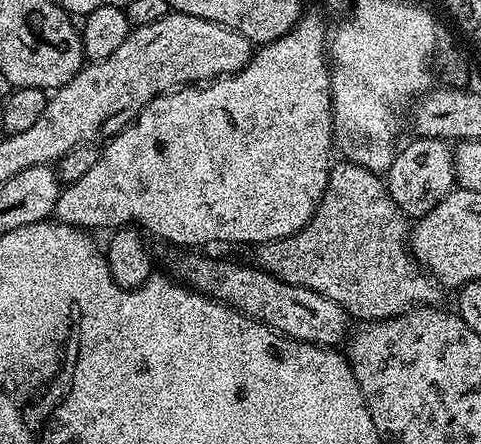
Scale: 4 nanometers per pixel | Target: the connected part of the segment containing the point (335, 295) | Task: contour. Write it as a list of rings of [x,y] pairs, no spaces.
[[[338,161],[331,166],[330,180],[326,186],[326,192],[308,225],[304,225],[296,233],[292,233],[288,237],[277,239],[275,243],[259,243],[253,248],[253,251],[255,259],[253,259],[253,262],[256,264],[259,271],[266,271],[288,285],[296,285],[297,287],[303,287],[304,289],[312,289],[316,293],[320,293],[324,297],[336,301],[336,305],[340,305],[347,316],[354,318],[355,315],[355,320],[358,321],[394,319],[397,315],[403,315],[405,311],[409,311],[412,307],[438,305],[443,302],[441,299],[444,291],[438,280],[435,279],[433,275],[427,273],[418,264],[417,259],[410,254],[410,245],[408,242],[408,216],[406,216],[396,205],[396,201],[392,201],[392,197],[386,192],[385,182],[383,182],[375,172],[368,171],[360,165],[356,165],[349,161]]]

